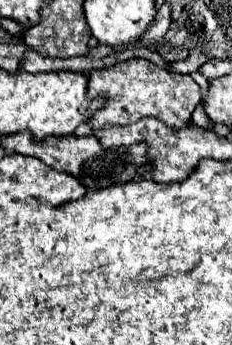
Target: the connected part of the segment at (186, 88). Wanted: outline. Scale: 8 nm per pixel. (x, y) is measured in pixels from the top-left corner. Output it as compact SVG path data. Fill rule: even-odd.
M142 58L116 62L114 66L102 70L92 70L88 96L96 98L98 94L106 98L106 106L96 110L96 114L90 118L92 128L102 128L108 124L126 126L144 116L154 116L172 128L182 128L202 100L202 90L190 76L168 74L166 70Z

